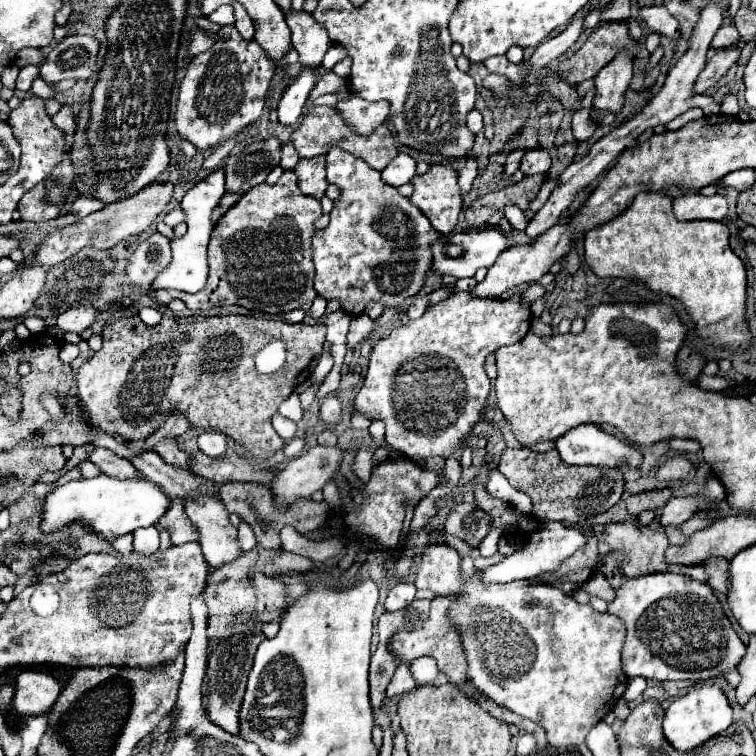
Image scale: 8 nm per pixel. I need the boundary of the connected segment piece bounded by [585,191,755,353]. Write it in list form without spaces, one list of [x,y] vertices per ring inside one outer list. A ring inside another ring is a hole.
[[[639,193],[629,209],[613,221],[591,229],[585,235],[585,261],[599,277],[623,277],[643,283],[659,295],[675,297],[695,323],[695,335],[713,341],[715,347],[741,353],[755,341],[747,325],[747,271],[743,261],[729,247],[729,229],[721,221],[677,221],[673,215],[673,199],[665,193]]]

